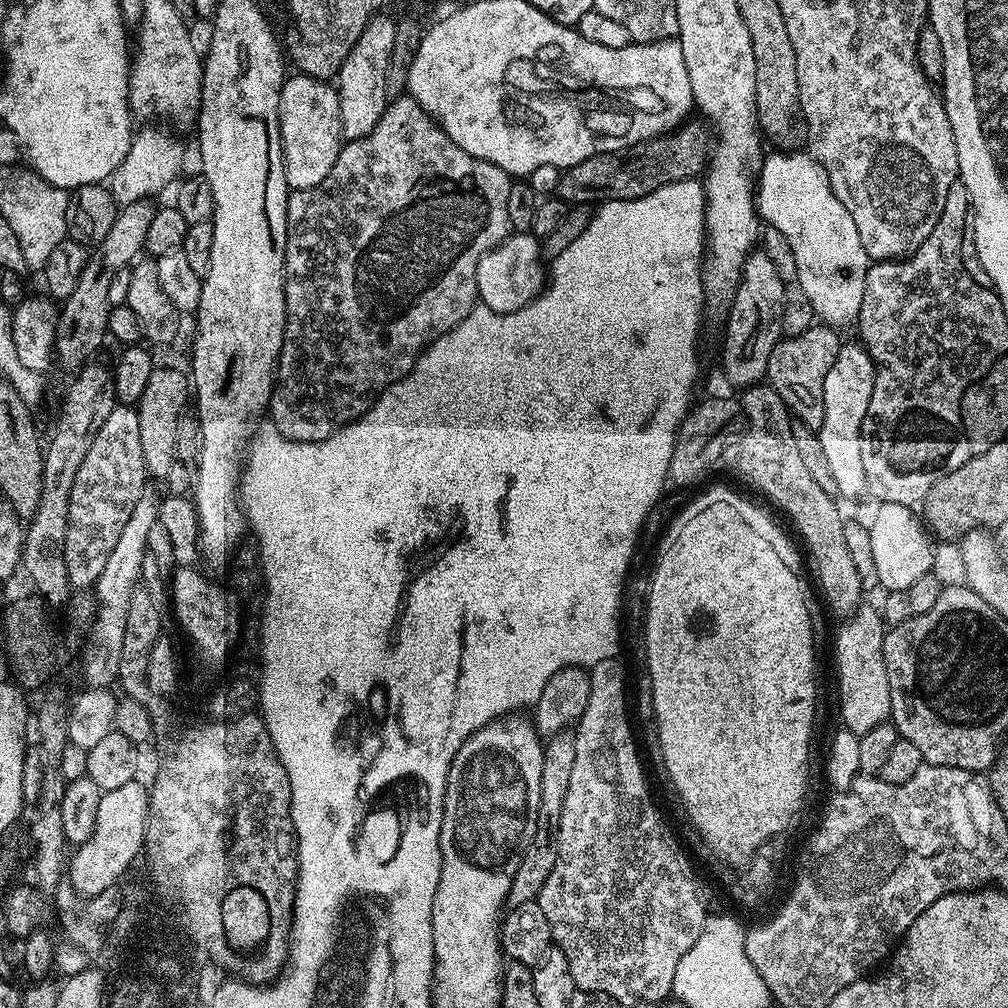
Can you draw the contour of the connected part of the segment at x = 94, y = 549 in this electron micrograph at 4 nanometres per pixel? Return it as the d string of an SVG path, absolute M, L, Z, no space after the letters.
M117 406L112 409L110 418L102 422L102 430L94 434L86 462L82 462L72 487L66 530L66 569L73 589L91 589L102 574L110 550L118 546L122 530L126 530L136 504L145 495L144 472L146 476L142 430L136 408Z

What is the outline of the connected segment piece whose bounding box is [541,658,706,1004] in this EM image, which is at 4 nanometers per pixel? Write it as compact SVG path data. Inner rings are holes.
M619 659L603 660L590 669L589 675L589 701L586 702L585 712L575 725L574 739L574 770L570 774L570 786L566 786L566 802L562 806L564 818L564 832L558 830L556 843L556 876L550 874L546 878L546 886L542 886L544 894L544 909L542 914L552 927L552 939L555 947L566 954L566 962L570 962L570 974L574 978L577 989L581 992L599 992L609 1000L623 1002L623 1000L645 1000L648 1004L667 1001L672 996L672 983L674 970L678 970L678 962L698 942L698 934L702 934L706 913L704 913L704 900L700 897L700 884L696 881L696 872L688 861L685 845L676 841L674 833L668 829L666 821L660 817L652 796L648 793L648 780L644 777L644 768L640 765L640 752L636 749L636 740L632 737L632 724L628 721L628 696L624 693L624 668ZM588 856L592 856L592 872L588 872Z

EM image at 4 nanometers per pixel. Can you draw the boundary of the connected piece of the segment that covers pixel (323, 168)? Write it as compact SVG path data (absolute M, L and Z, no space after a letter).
M303 74L289 75L280 87L280 141L284 151L284 173L289 189L318 186L334 166L342 147L340 115L335 87Z

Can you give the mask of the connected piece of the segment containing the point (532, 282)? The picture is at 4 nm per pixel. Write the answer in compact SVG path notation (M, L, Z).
M516 232L504 237L497 248L492 248L478 262L476 295L483 307L495 312L513 312L526 305L546 284L546 272L540 269L541 241L527 232Z

